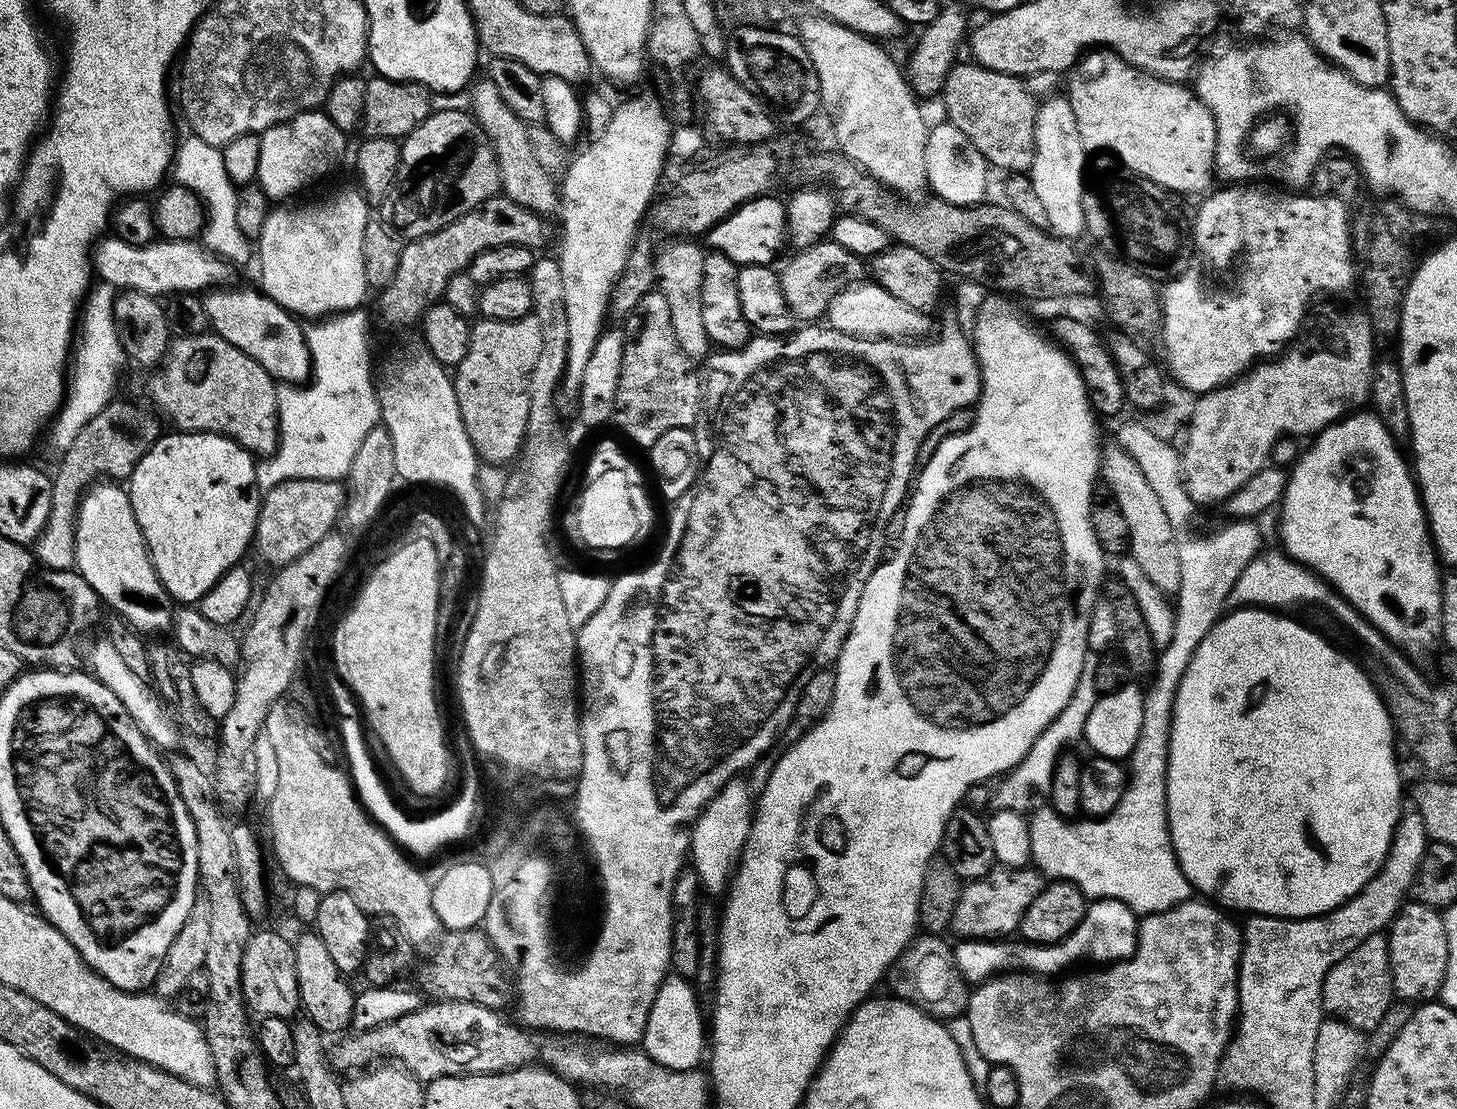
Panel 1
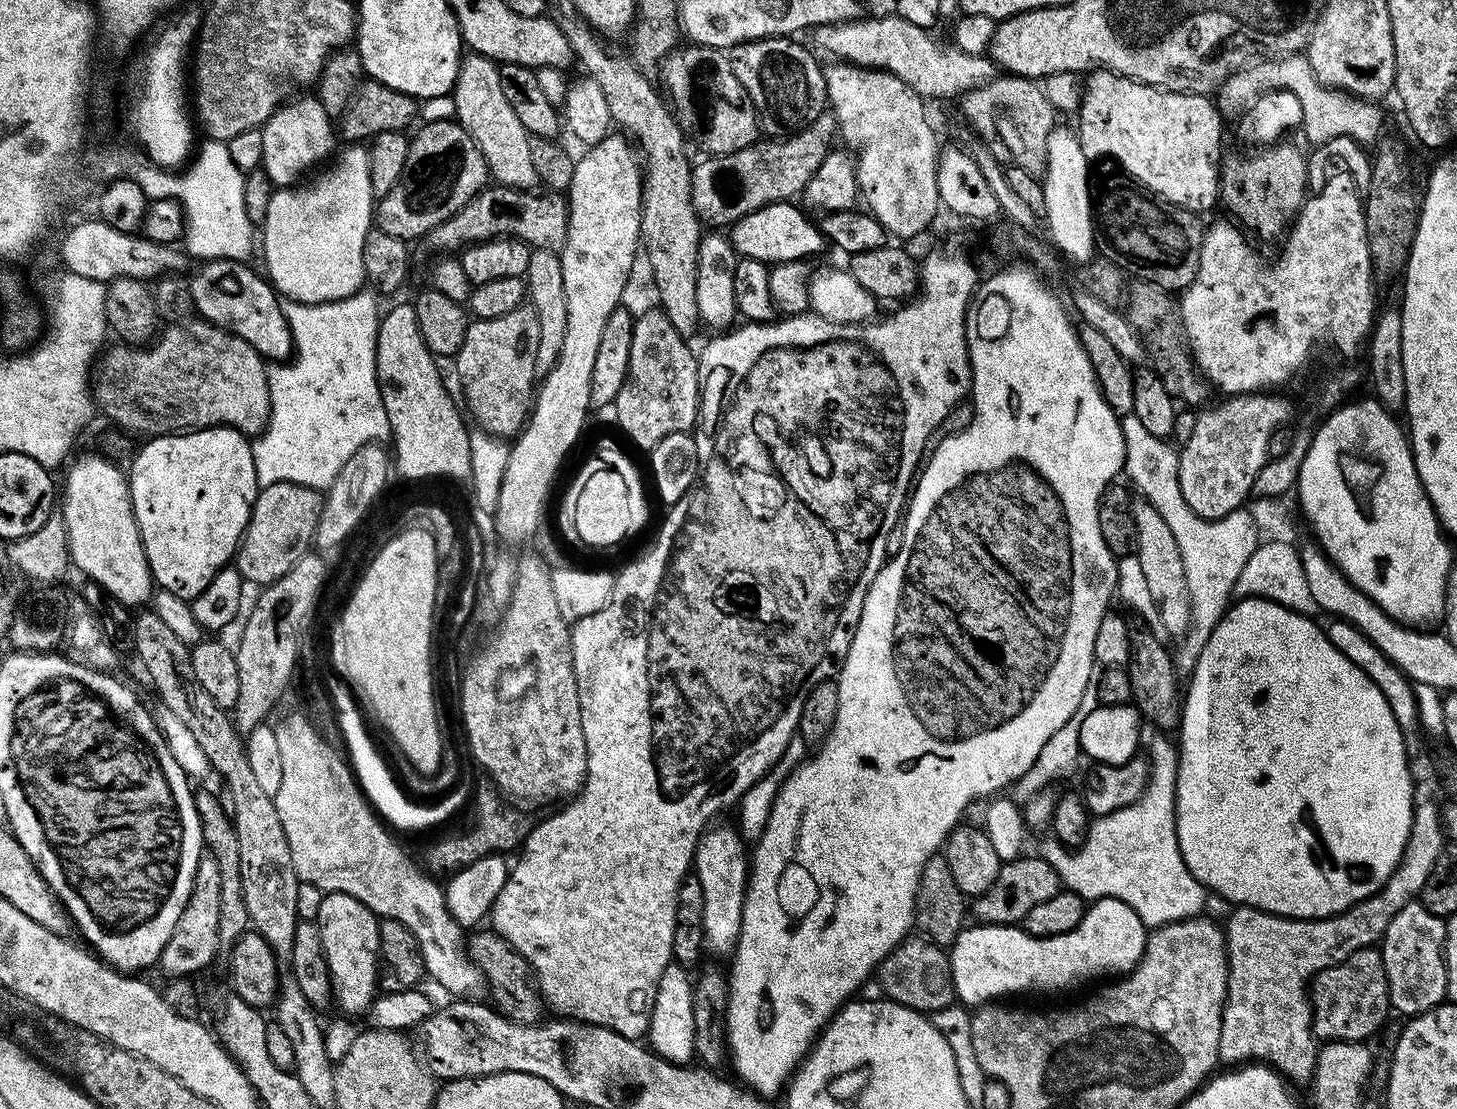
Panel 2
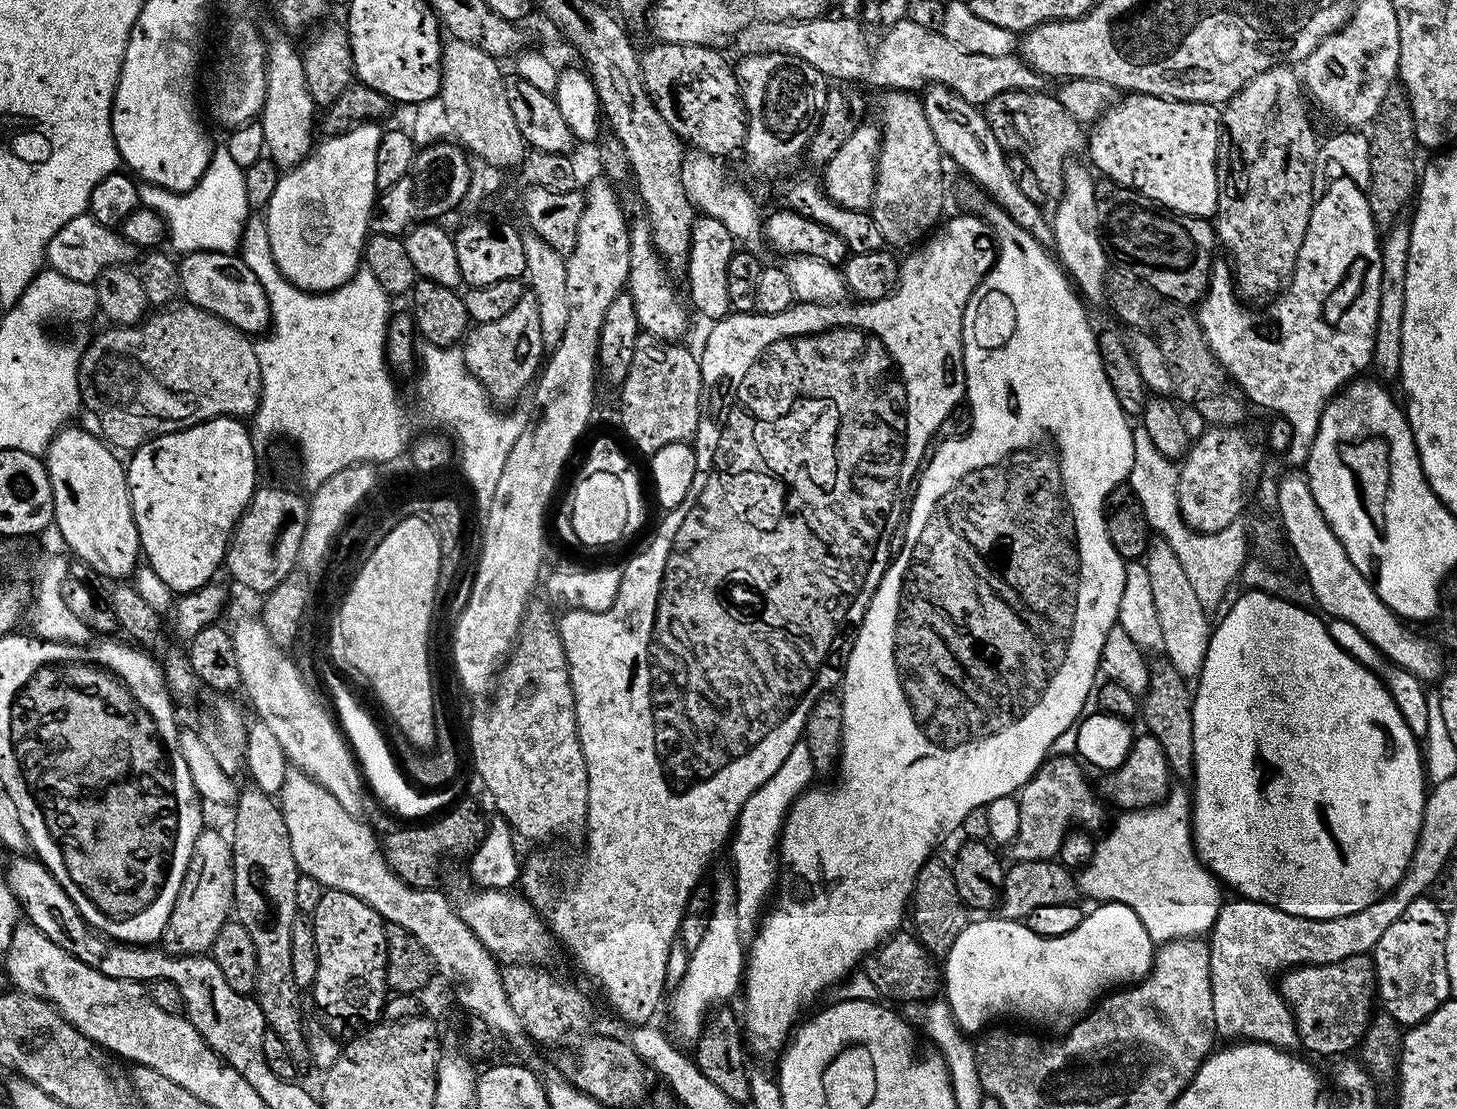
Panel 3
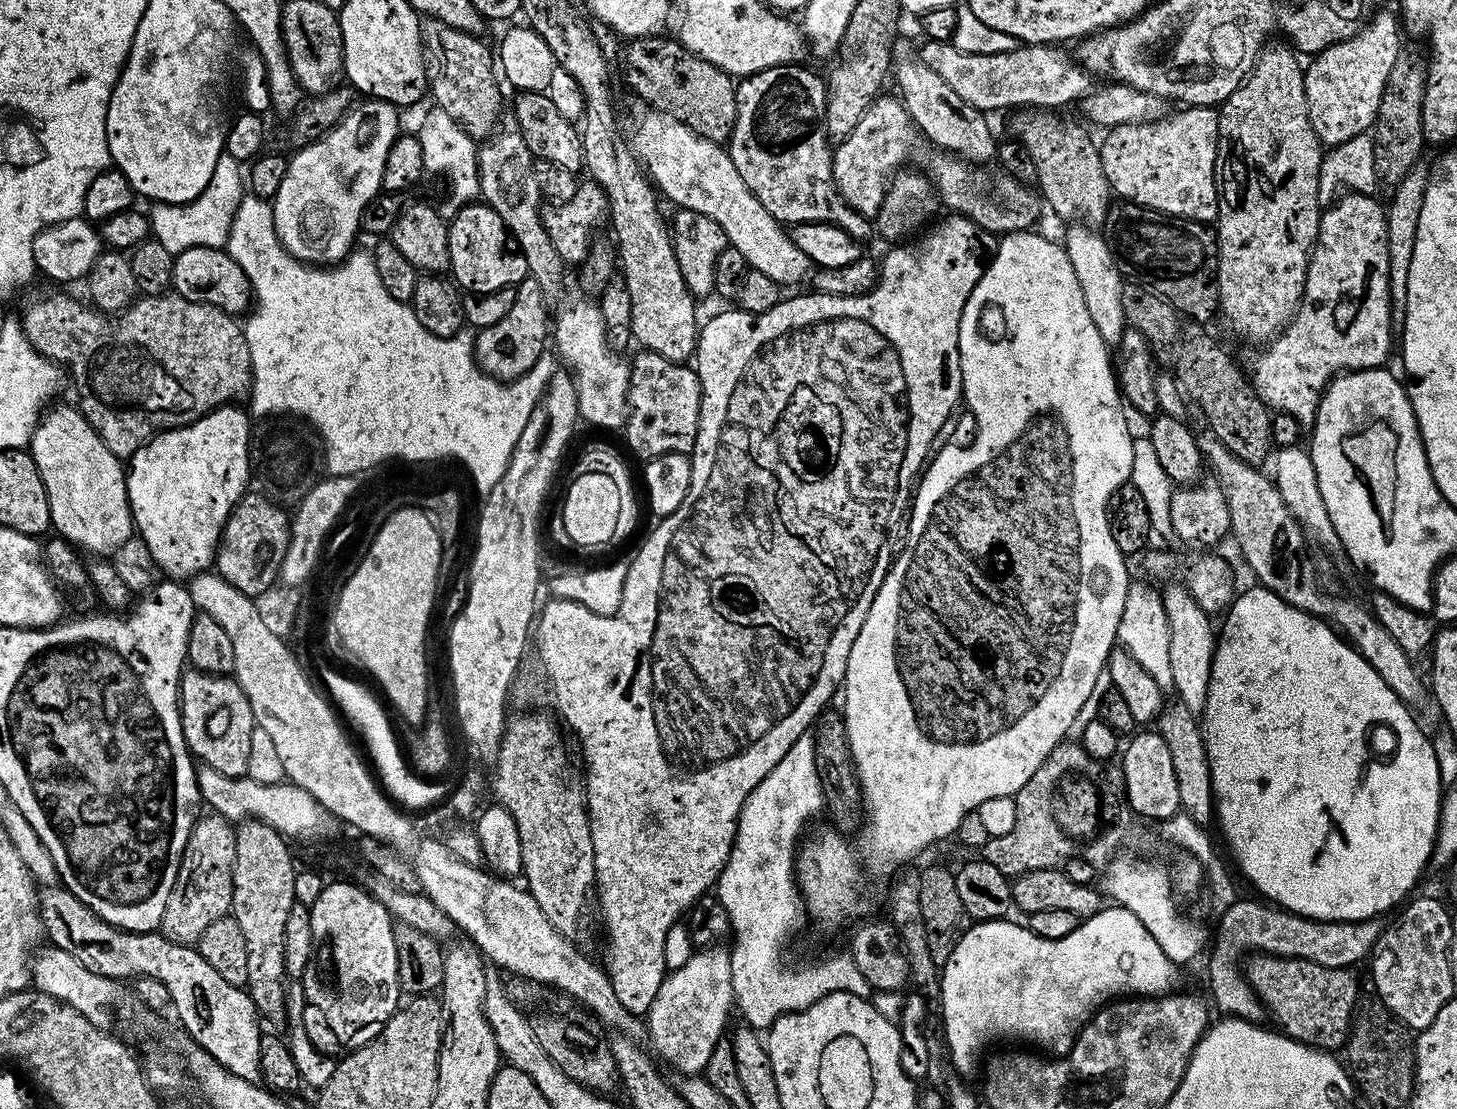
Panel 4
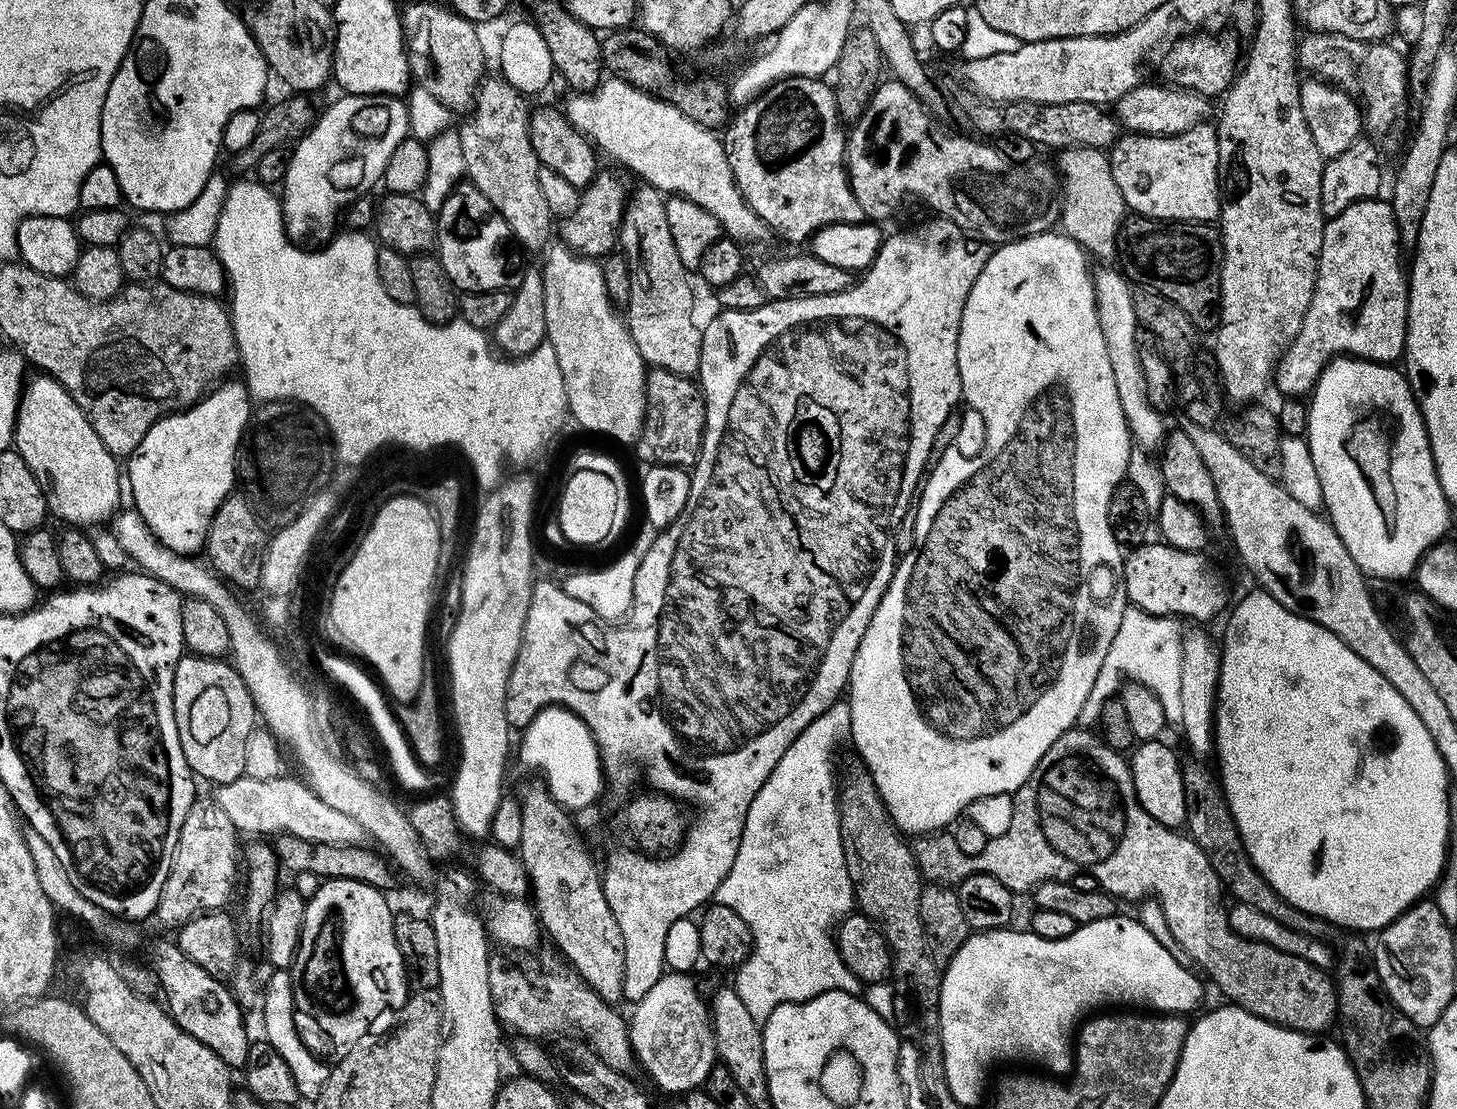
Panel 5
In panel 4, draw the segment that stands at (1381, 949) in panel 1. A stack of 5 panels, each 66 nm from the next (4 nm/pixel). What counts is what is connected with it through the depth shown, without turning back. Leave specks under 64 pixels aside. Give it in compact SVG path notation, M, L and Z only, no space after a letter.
M1252 954L1242 964L1244 979L1264 1005L1267 1015L1280 1023L1278 1028L1283 1035L1331 1052L1347 1045L1356 1001L1362 995L1354 973L1352 968L1327 968L1315 960L1299 960L1296 956Z

